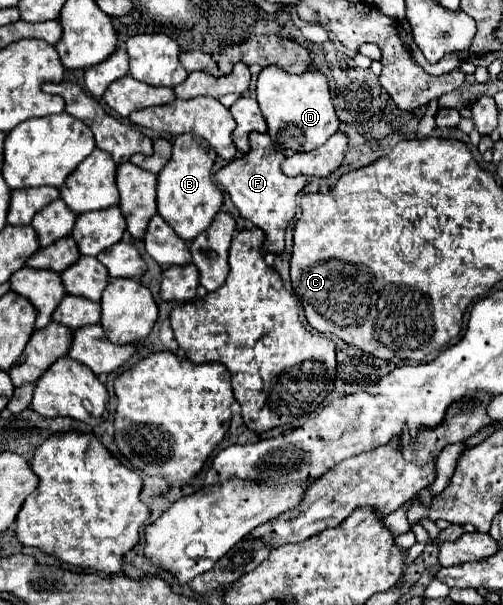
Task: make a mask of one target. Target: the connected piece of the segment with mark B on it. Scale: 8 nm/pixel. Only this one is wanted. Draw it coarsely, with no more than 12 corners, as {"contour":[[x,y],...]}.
{"contour":[[198,135],[174,139],[158,173],[158,213],[196,239],[222,207],[216,151]]}

